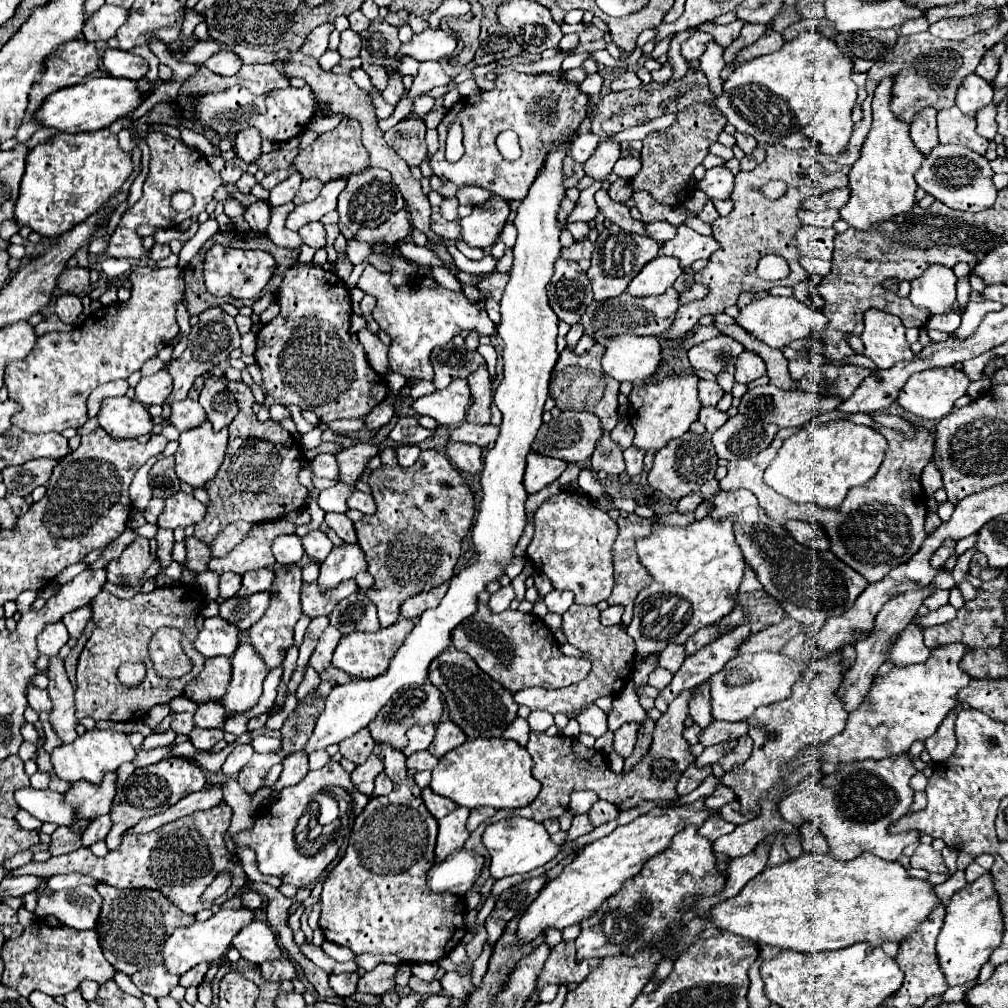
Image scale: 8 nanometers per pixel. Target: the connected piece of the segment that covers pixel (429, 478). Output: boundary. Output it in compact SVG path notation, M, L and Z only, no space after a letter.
M384 448L380 452L382 466L368 476L368 486L376 498L376 512L354 522L358 546L364 550L368 572L374 576L372 590L366 596L378 608L380 626L388 628L398 620L400 604L414 594L428 592L454 576L454 566L462 554L462 540L474 526L476 500L464 478L450 464L450 460L435 450L424 450L412 468L398 468L396 450Z

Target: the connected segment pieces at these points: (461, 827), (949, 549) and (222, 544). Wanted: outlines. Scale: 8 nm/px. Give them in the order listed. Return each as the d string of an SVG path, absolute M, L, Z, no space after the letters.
M458 806L452 814L438 820L440 828L438 828L438 842L436 842L436 862L442 862L450 852L464 846L464 842L470 836L466 830L468 814L470 814L468 808Z
M944 540L942 542L942 546L934 552L934 556L932 556L932 566L938 570L938 568L942 568L944 566L944 562L954 554L954 546L956 546L956 540Z
M238 520L234 524L228 524L220 534L218 534L218 540L214 540L214 544L210 544L210 552L212 556L216 558L222 558L226 556L236 544L240 544L248 532L250 532L252 524L250 522L244 522L244 520Z

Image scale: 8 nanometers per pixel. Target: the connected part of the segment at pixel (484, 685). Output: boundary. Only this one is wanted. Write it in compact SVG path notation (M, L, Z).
M454 646L446 648L438 658L434 658L434 662L428 668L428 680L442 690L448 702L450 720L454 720L470 740L480 736L486 736L486 738L502 736L506 726L512 724L512 720L516 718L518 706L512 700L512 692L502 688L488 674L480 672L476 668L476 662L468 654L456 650Z

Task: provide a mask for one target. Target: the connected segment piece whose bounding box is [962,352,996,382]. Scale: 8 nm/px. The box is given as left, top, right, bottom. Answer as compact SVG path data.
M986 352L986 356L978 356L978 358L966 360L966 362L962 364L962 368L966 370L968 378L972 378L972 382L976 382L976 380L982 376L982 372L984 372L984 368L986 368L986 364L988 364L988 360L990 360L992 356L996 356L996 352Z

